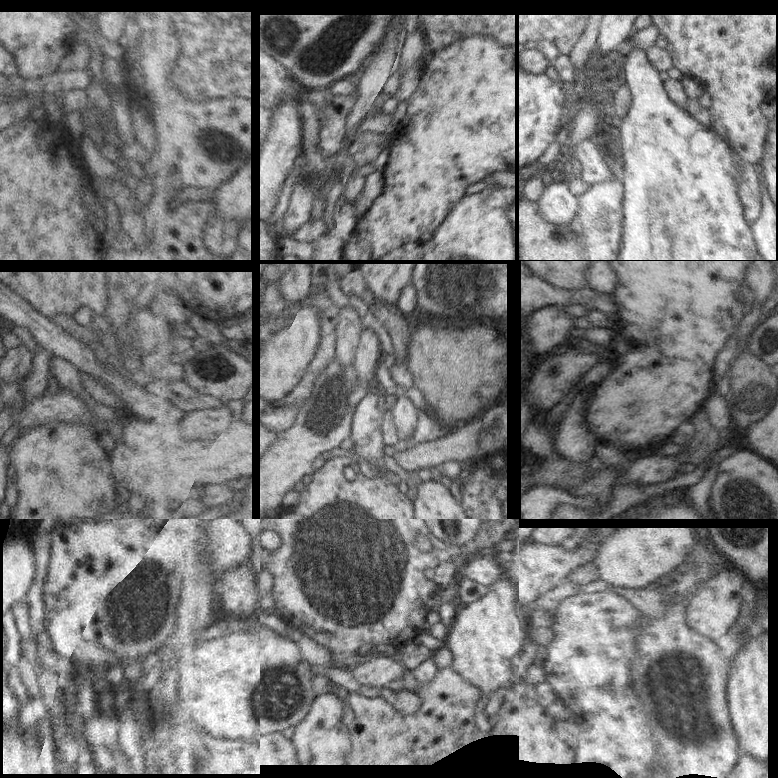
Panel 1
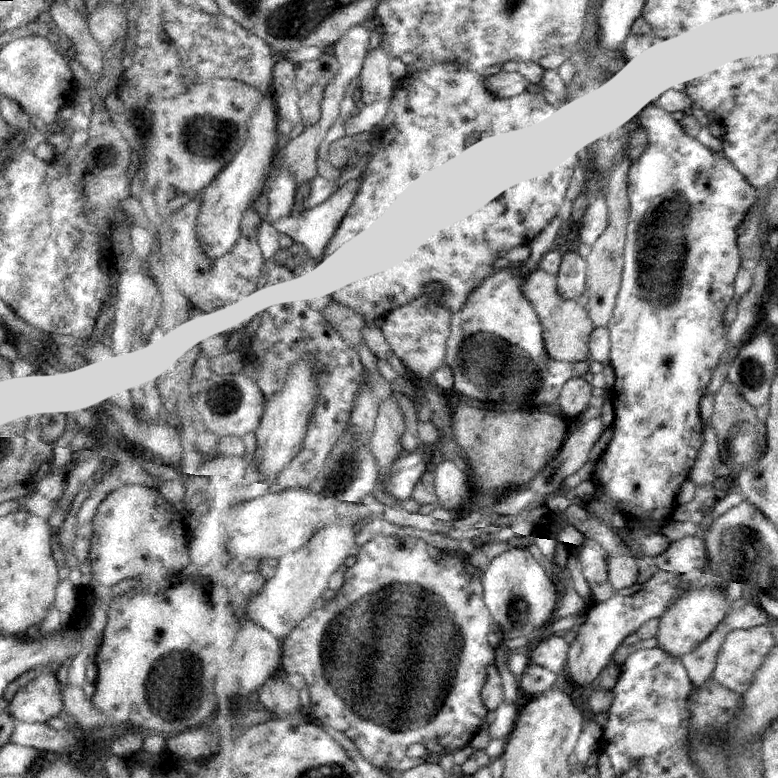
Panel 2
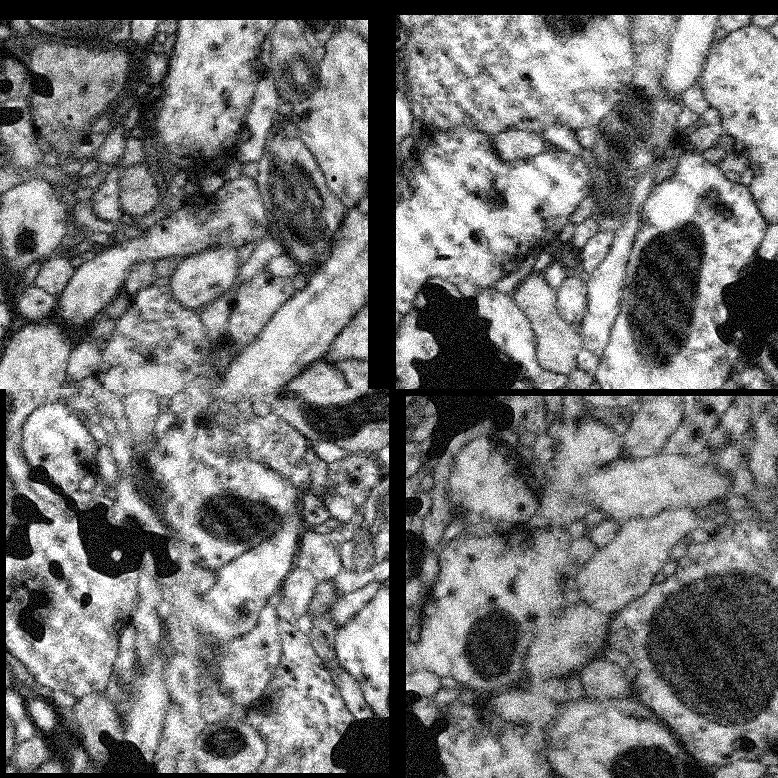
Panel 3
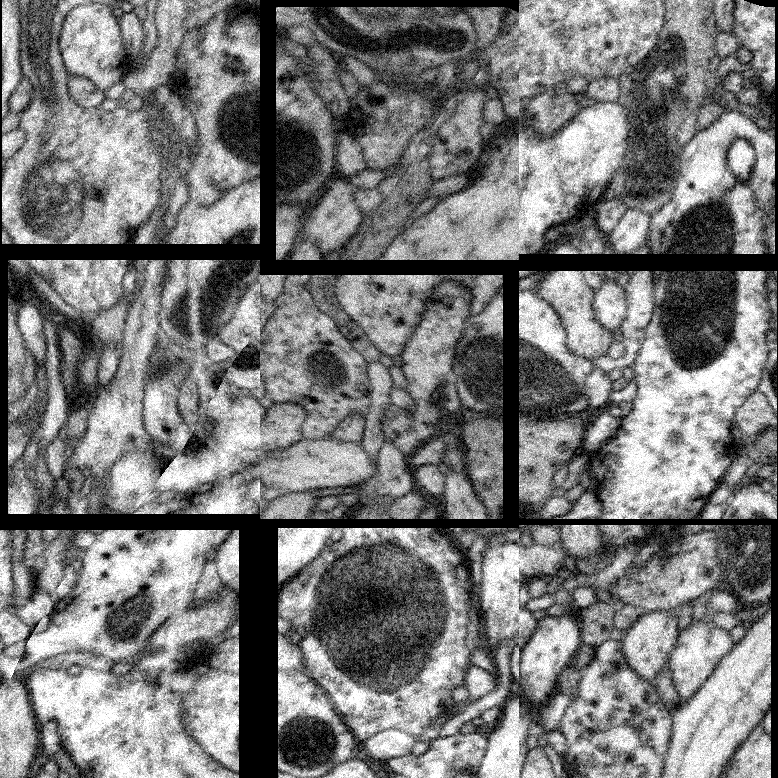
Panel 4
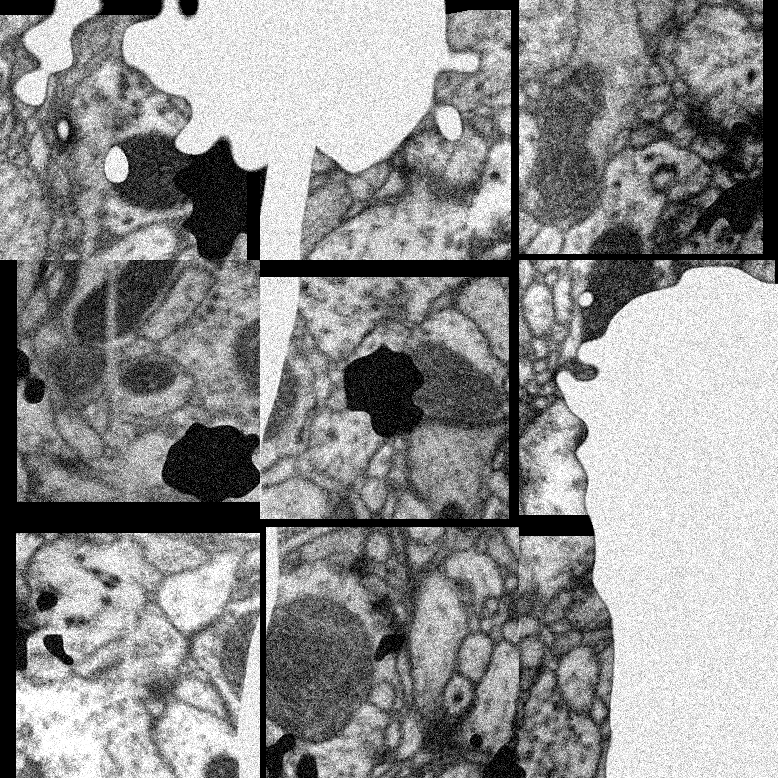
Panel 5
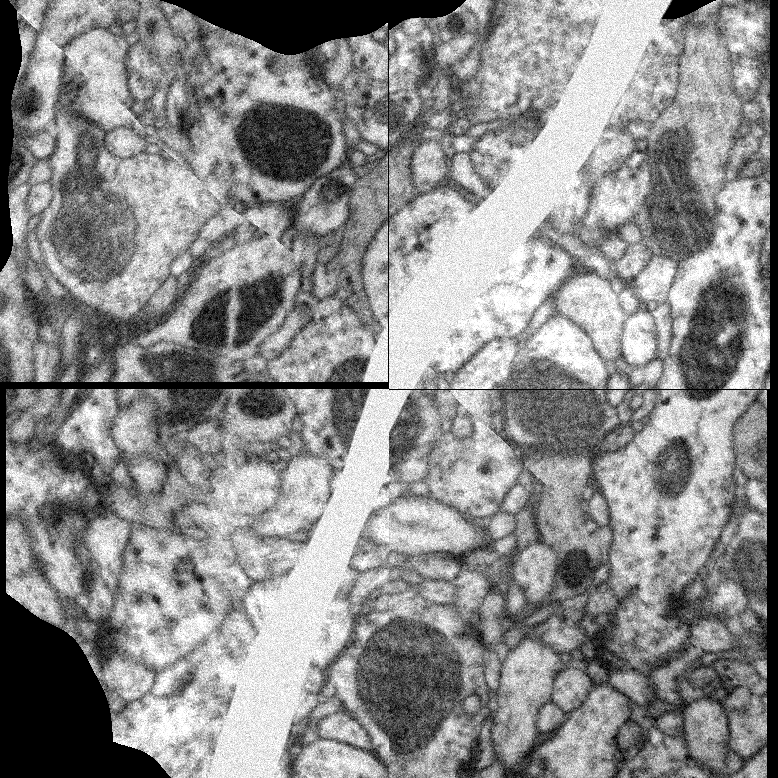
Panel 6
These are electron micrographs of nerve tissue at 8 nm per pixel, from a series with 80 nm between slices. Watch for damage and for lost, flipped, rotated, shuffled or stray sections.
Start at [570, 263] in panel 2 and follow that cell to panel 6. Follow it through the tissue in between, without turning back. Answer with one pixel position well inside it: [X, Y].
[641, 344]

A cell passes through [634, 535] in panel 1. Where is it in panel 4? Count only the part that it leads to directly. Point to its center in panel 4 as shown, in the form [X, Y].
[649, 646]

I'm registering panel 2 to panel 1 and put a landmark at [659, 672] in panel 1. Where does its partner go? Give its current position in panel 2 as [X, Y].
[697, 730]

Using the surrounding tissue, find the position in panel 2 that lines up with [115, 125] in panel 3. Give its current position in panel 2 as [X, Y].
[557, 490]

